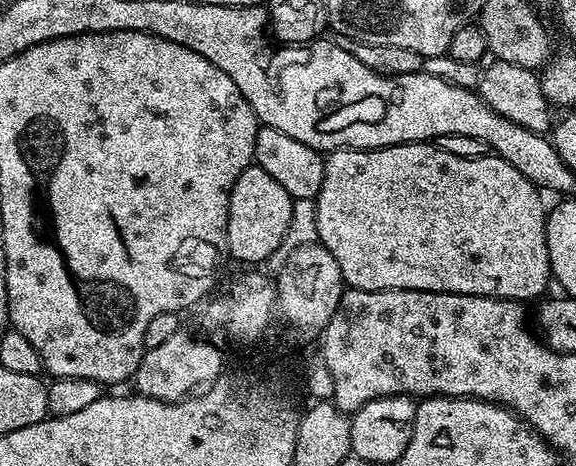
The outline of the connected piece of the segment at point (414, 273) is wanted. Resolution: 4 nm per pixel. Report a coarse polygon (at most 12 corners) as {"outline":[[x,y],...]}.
{"outline":[[334,150],[354,290],[540,299],[547,206],[496,156]]}

